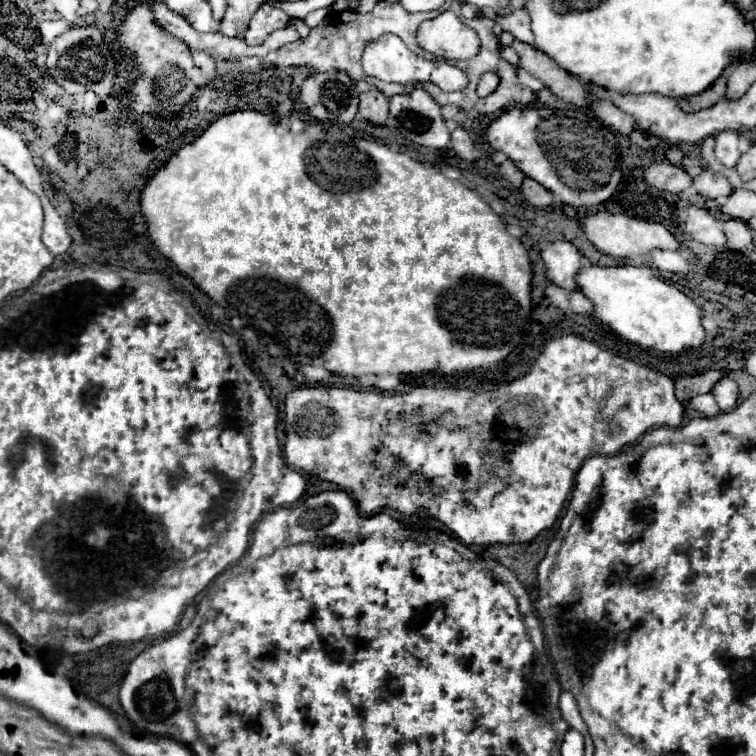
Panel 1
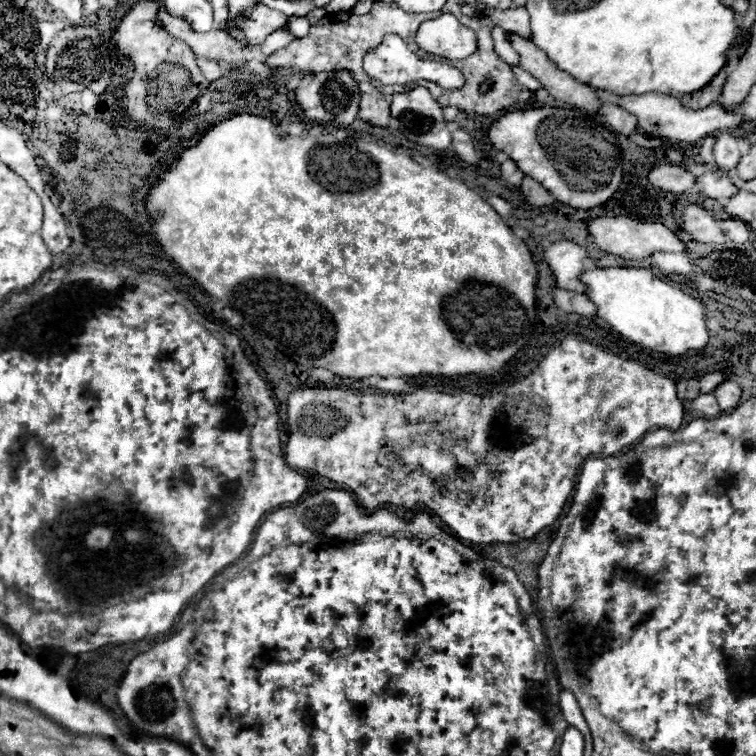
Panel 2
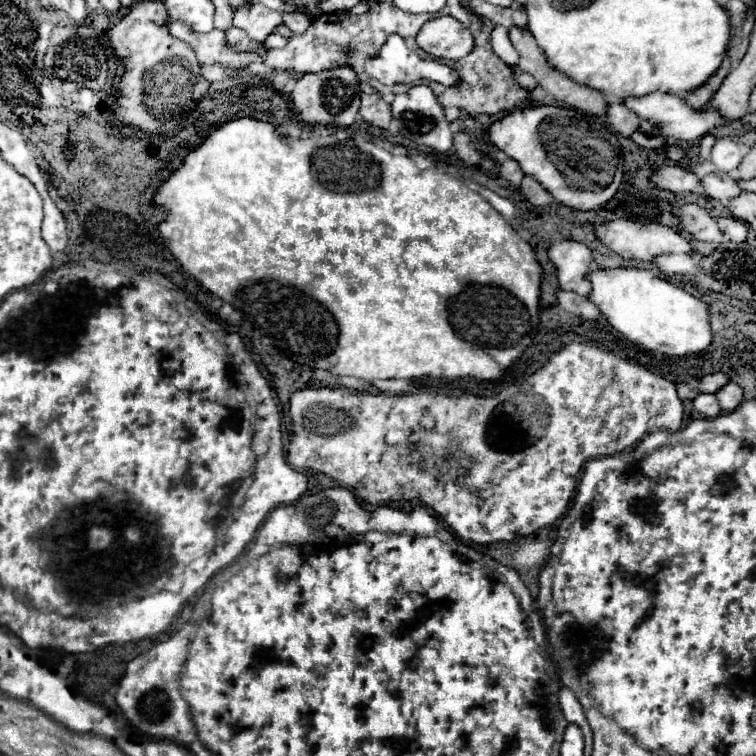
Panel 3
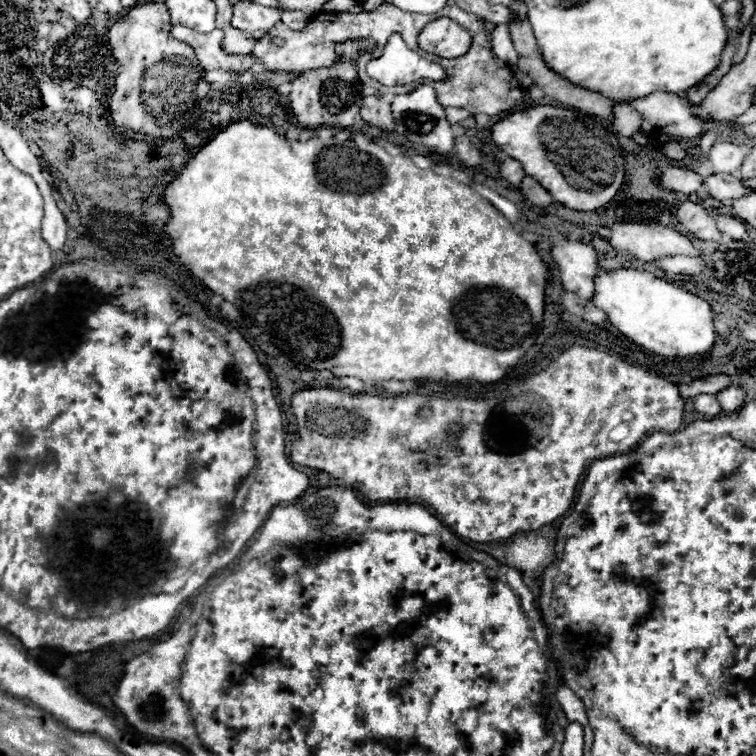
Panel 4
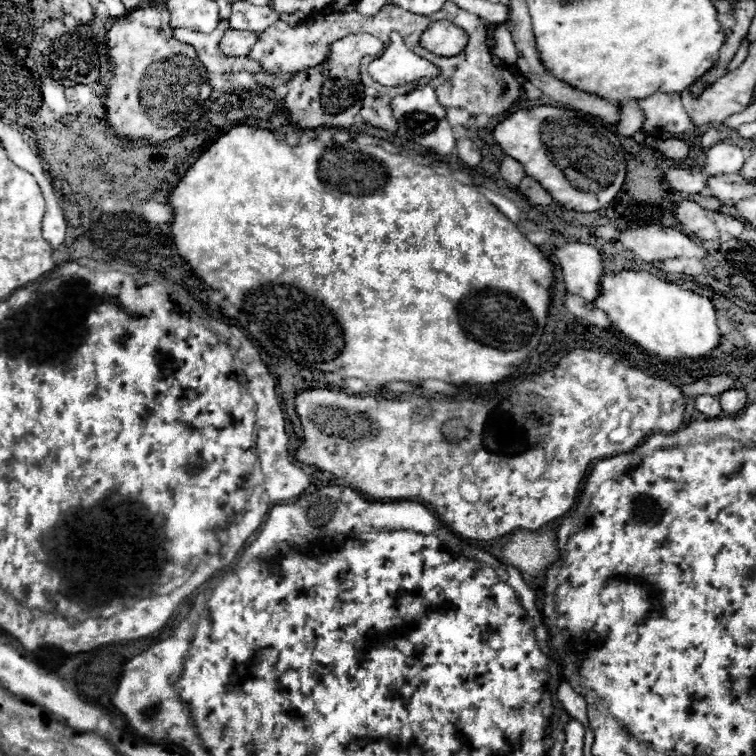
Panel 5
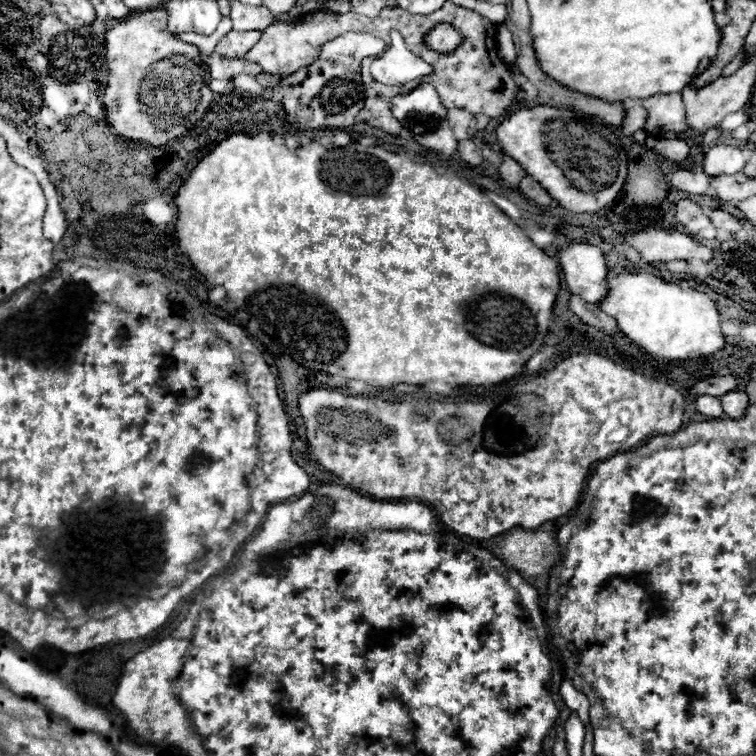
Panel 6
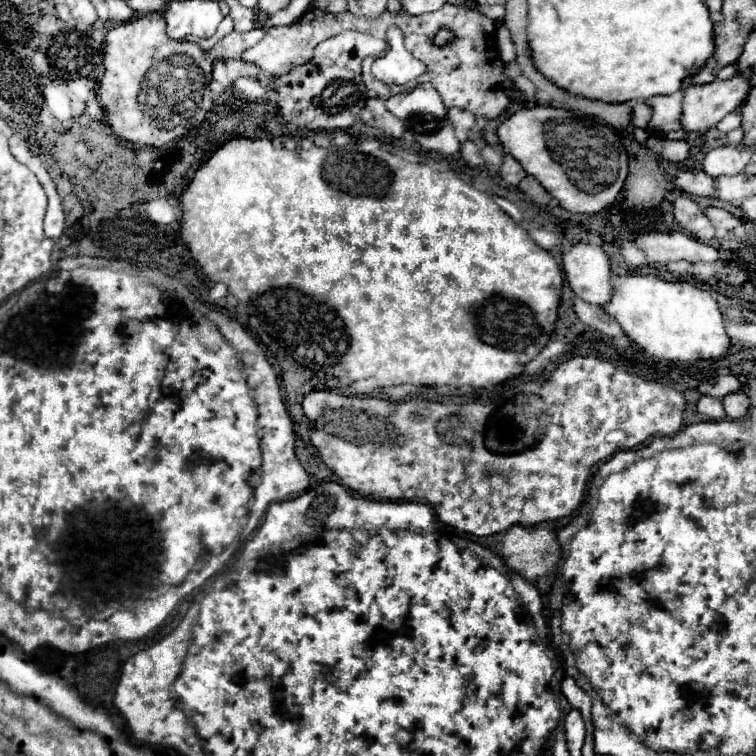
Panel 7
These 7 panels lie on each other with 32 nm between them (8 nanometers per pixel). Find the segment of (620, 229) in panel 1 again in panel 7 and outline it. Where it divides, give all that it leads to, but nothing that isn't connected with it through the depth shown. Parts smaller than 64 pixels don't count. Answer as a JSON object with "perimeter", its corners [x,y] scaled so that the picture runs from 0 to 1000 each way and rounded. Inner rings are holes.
{"perimeter":[[[902,307],[849,310],[847,315],[841,315],[841,325],[854,333],[857,347],[862,349],[884,349],[897,344],[939,349],[952,344],[952,333],[947,328],[921,320]]]}

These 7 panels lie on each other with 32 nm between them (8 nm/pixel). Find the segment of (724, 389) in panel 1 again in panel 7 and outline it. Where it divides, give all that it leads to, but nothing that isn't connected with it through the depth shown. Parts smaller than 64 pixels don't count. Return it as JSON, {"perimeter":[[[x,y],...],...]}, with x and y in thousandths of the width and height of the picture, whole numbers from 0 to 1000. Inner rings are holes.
{"perimeter":[[[974,519],[974,521],[963,521],[958,529],[958,545],[963,553],[984,553],[992,542],[992,526],[984,519]]]}

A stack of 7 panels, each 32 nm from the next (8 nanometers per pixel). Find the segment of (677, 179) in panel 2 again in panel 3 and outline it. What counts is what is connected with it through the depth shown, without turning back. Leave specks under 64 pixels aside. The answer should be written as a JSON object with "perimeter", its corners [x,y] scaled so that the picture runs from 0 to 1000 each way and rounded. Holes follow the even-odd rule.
{"perimeter":[[[878,220],[860,235],[870,249],[886,254],[918,254],[926,246],[926,235],[897,220]]]}

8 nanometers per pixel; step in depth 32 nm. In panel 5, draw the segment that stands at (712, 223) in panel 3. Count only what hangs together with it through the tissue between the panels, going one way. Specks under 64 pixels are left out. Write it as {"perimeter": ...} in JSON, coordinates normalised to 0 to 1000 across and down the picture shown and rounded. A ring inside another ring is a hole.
{"perimeter":[[[915,265],[897,267],[894,291],[899,294],[899,299],[907,310],[918,310],[926,317],[947,317],[950,315],[944,291],[937,286],[937,280],[929,272],[923,272]]]}

